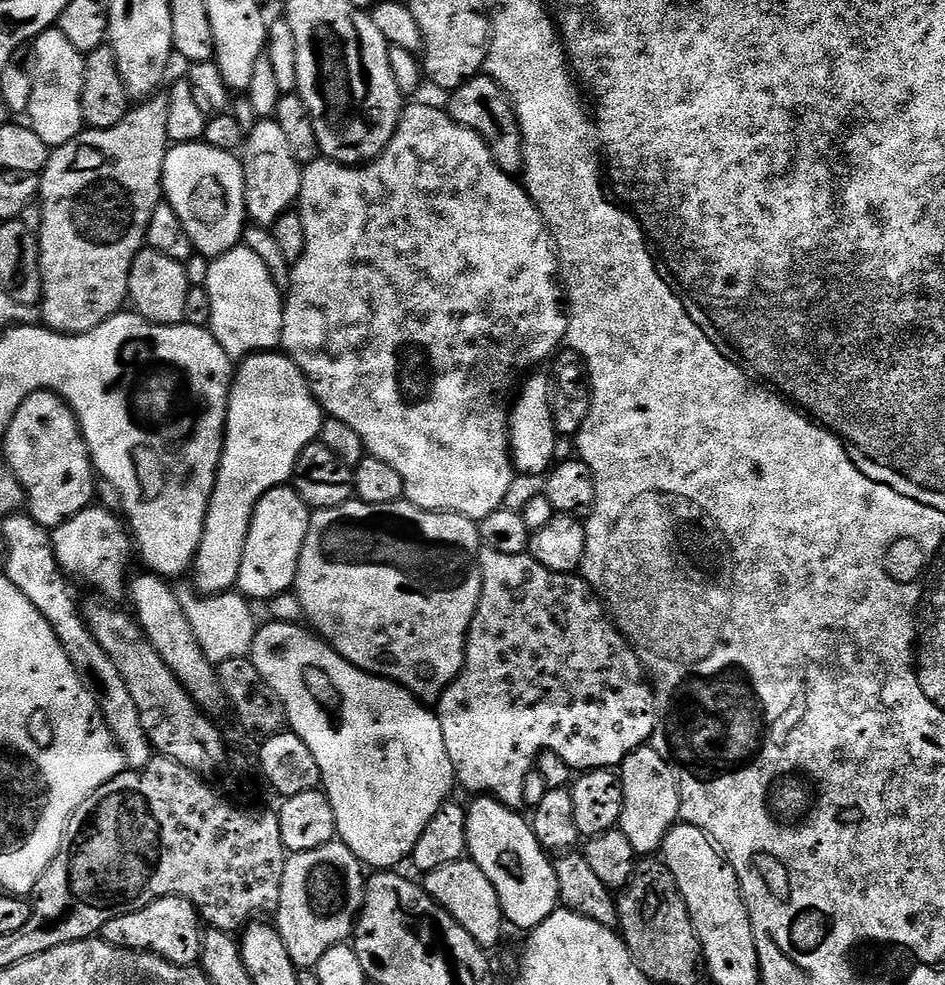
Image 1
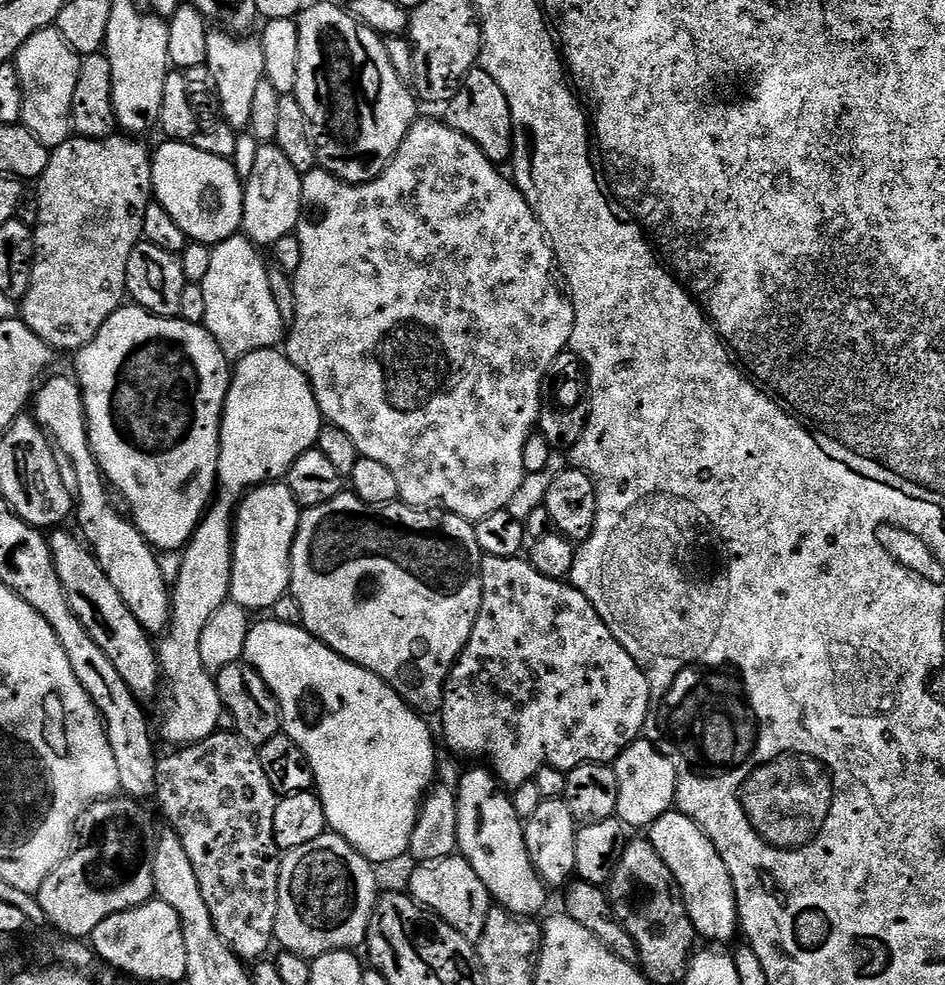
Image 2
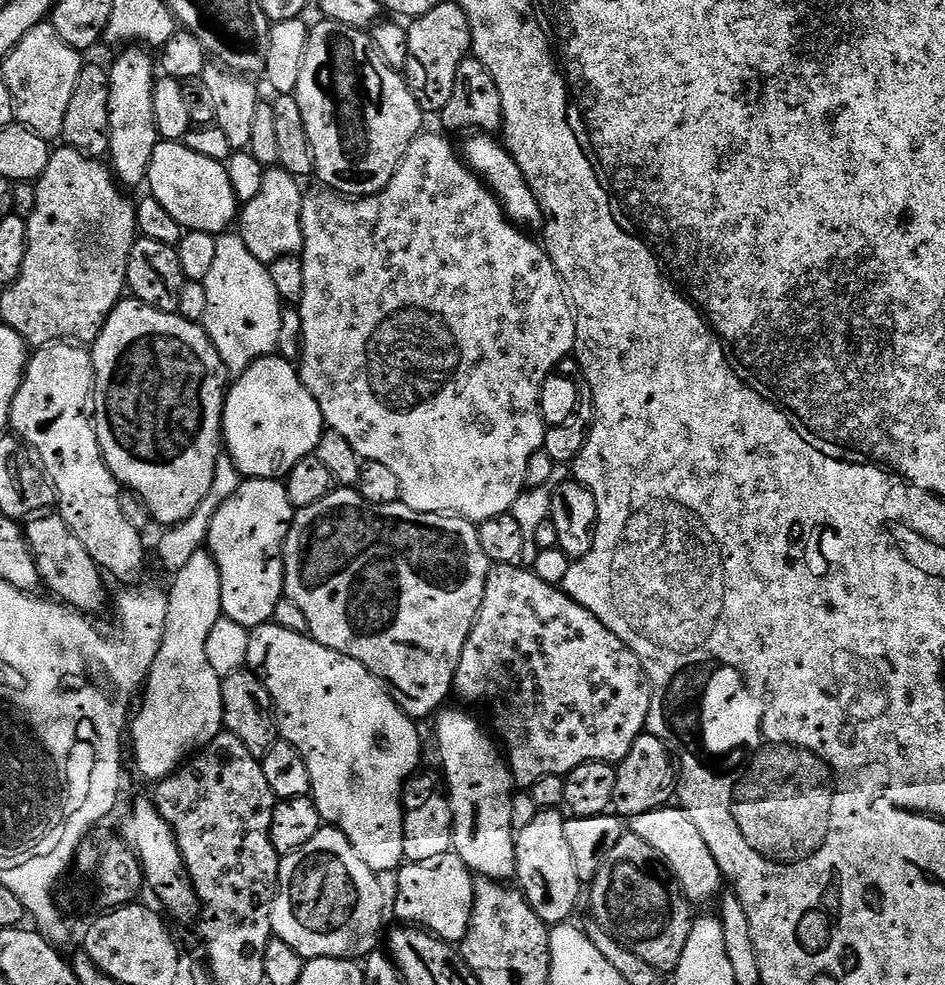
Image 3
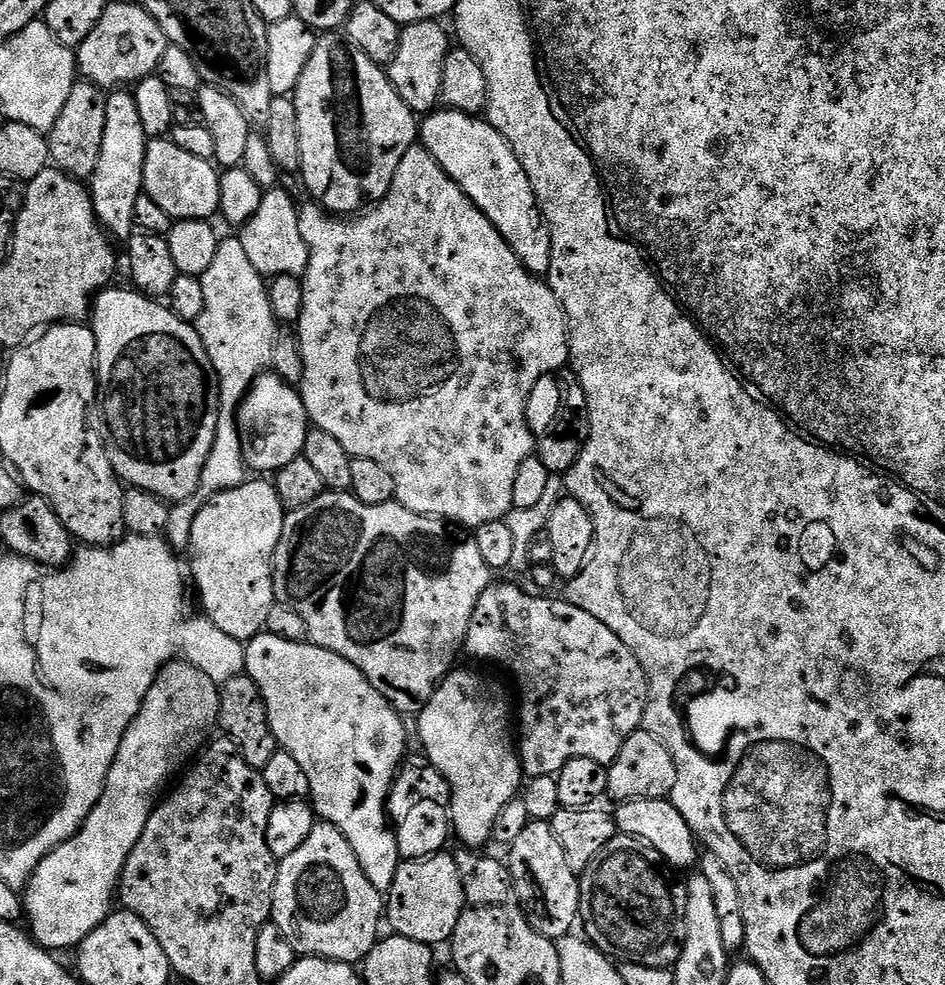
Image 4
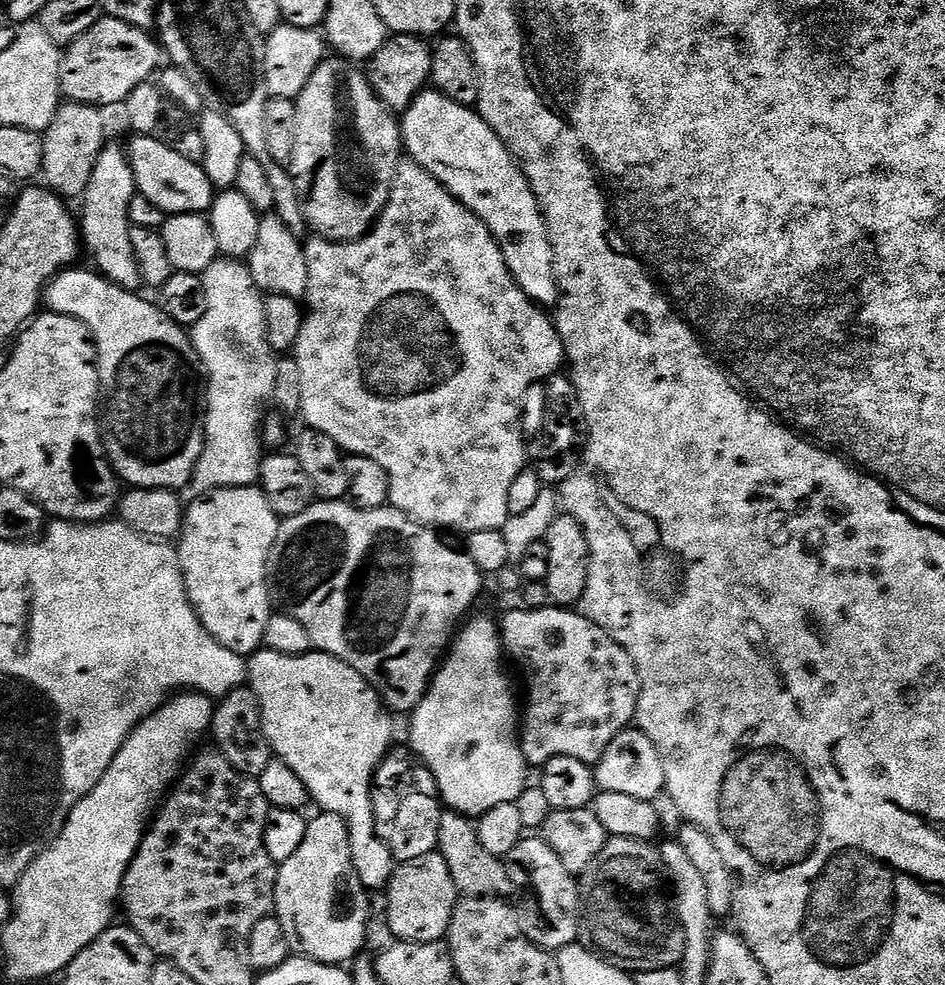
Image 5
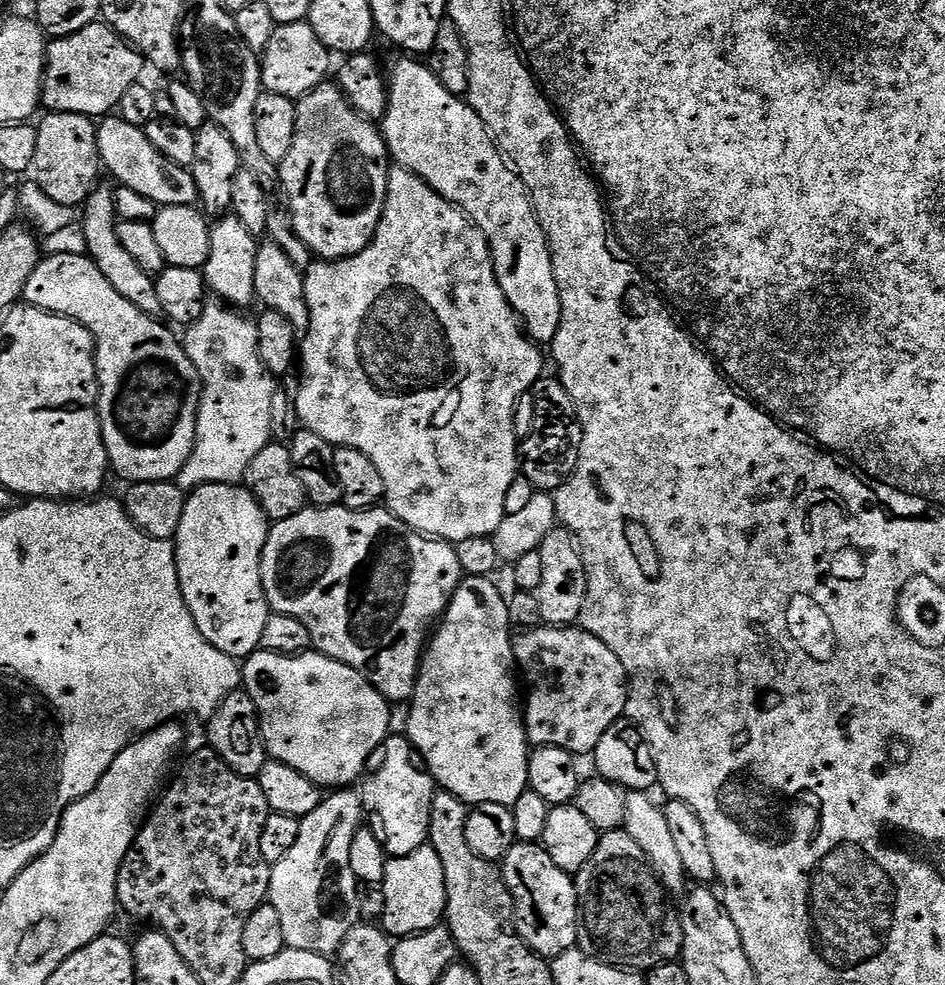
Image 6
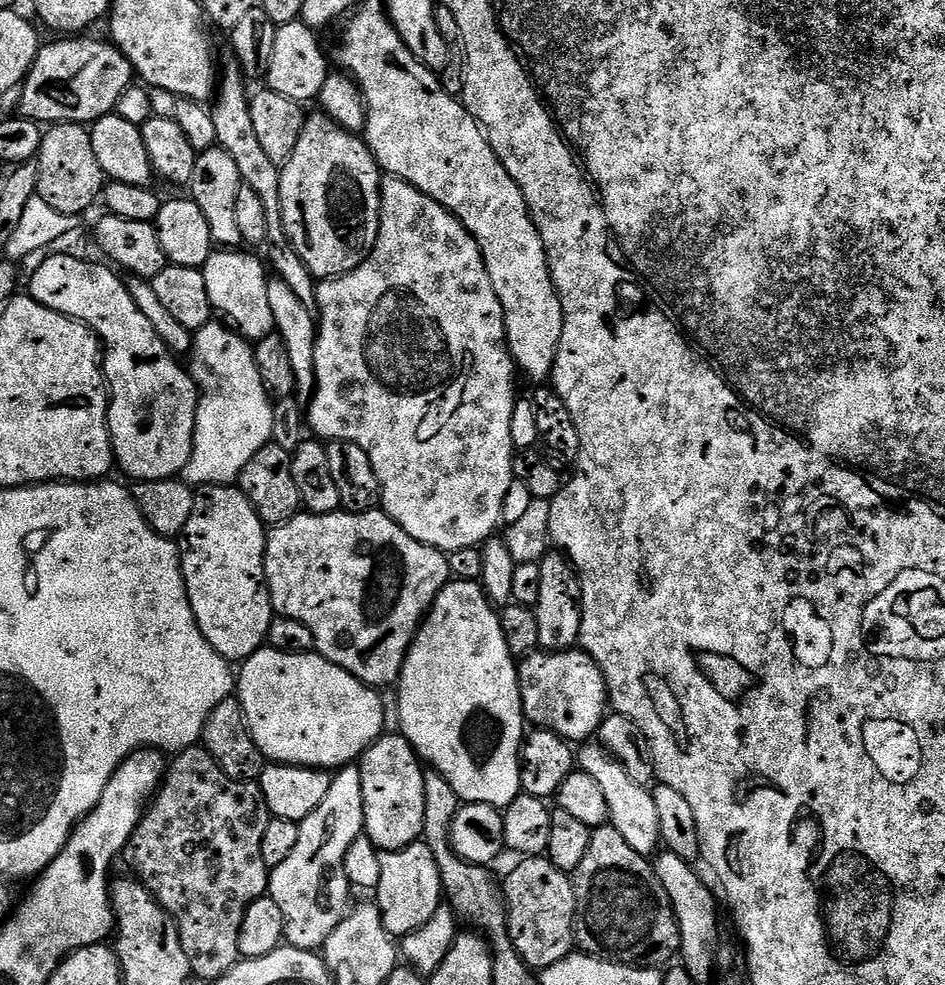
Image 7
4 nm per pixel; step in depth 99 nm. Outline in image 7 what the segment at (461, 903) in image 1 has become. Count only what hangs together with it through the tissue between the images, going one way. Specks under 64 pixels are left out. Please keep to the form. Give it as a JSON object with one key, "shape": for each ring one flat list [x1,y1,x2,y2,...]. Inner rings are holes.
{"shape":[[417,842,397,852,380,852,382,874,374,890,374,903,380,908,382,922,393,938,403,938,426,926,442,903,440,871,428,845]]}

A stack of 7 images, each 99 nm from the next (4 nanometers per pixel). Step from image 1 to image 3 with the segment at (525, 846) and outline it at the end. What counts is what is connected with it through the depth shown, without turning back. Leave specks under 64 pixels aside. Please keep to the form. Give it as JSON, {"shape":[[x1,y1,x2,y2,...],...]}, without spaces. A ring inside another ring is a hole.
{"shape":[[441,711,435,723,437,722,436,740,440,743,440,764,444,767,442,776,446,781,448,799,452,802,453,849,477,877,501,882,511,881,516,874,516,832,512,826,512,771,508,769,505,753,498,747,497,741,484,733,483,726,470,713,448,711]]}

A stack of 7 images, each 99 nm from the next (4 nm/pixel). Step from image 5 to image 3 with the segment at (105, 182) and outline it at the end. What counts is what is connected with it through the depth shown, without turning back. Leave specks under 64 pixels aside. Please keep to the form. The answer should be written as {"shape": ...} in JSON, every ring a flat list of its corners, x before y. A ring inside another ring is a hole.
{"shape":[[128,46,108,68,110,78,110,167,125,189,143,185,148,179,148,167,160,135,154,122,154,86,157,65,140,46],[145,52,145,53,144,53],[128,187,128,188,127,188]]}

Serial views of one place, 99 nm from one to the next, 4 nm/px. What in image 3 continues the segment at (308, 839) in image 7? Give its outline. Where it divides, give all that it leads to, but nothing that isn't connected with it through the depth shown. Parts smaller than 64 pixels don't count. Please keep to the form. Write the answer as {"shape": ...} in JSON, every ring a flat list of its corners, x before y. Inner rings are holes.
{"shape":[[321,826,306,846,281,859,280,883,272,904,273,937,298,950,305,961,366,958,377,951,376,943,381,943,385,931,384,888,380,880,378,873,358,858,339,828]]}

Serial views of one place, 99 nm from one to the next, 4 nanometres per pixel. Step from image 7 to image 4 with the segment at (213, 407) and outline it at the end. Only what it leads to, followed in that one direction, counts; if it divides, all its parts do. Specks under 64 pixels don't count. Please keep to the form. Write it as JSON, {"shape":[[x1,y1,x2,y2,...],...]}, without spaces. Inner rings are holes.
{"shape":[[238,238,221,239,218,254,214,254,210,270,204,272,200,281,206,294,206,306,194,327,202,338,202,346,206,346,206,354,210,354,210,362,220,383,220,417,210,458,206,458,206,466,202,466,198,490,190,498,171,505,170,523,166,525,164,536,177,554,187,553,192,547,194,518,198,510,202,510,202,506,210,502,210,498,245,483,249,475,246,440,240,431,238,413,255,380,272,368,278,331,278,321,270,310,265,277,258,270,254,270]]}

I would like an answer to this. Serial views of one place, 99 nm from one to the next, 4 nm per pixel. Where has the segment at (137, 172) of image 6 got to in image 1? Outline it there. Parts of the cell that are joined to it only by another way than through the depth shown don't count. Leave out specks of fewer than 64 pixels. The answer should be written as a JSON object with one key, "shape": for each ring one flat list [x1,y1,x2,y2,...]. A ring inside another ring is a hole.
{"shape":[[203,142,169,147,164,163,164,196,174,214,182,218,182,226,186,226,186,234,190,234,192,247,199,255,215,258,241,243,246,227,244,165,233,153,211,148]]}

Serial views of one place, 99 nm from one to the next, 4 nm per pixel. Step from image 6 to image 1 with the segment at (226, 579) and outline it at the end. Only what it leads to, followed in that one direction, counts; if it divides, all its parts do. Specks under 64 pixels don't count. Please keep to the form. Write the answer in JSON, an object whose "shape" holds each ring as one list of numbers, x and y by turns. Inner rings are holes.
{"shape":[[291,486,270,490,260,499,252,515,246,550,242,550,242,566,236,579,241,596,252,602,267,602,295,585,298,562,311,521,312,512,308,504,302,502]]}

